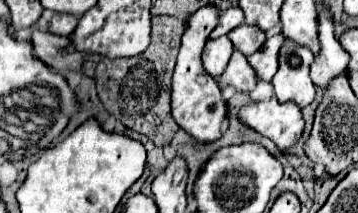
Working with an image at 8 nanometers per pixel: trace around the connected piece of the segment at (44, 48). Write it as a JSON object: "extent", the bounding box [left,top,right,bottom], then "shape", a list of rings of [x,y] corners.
{"extent":[31,30,83,72],"shape":[[[35,30],[31,40],[33,40],[33,50],[37,58],[41,58],[51,68],[61,72],[83,72],[83,54],[75,50],[67,52],[71,44],[69,38]]]}

